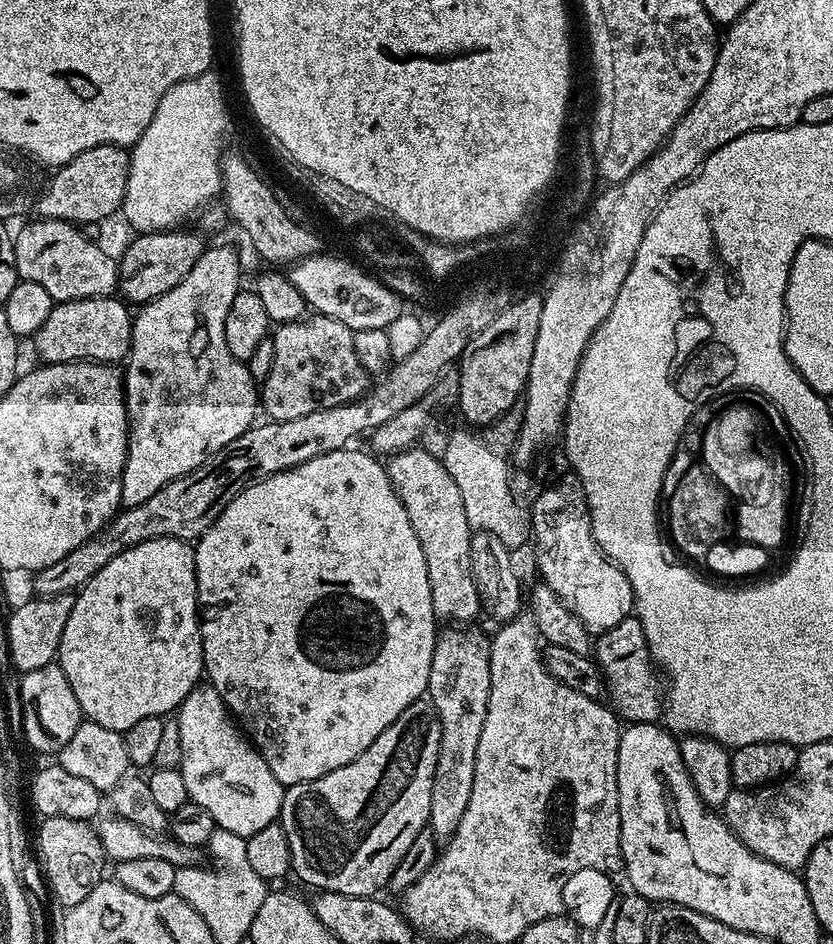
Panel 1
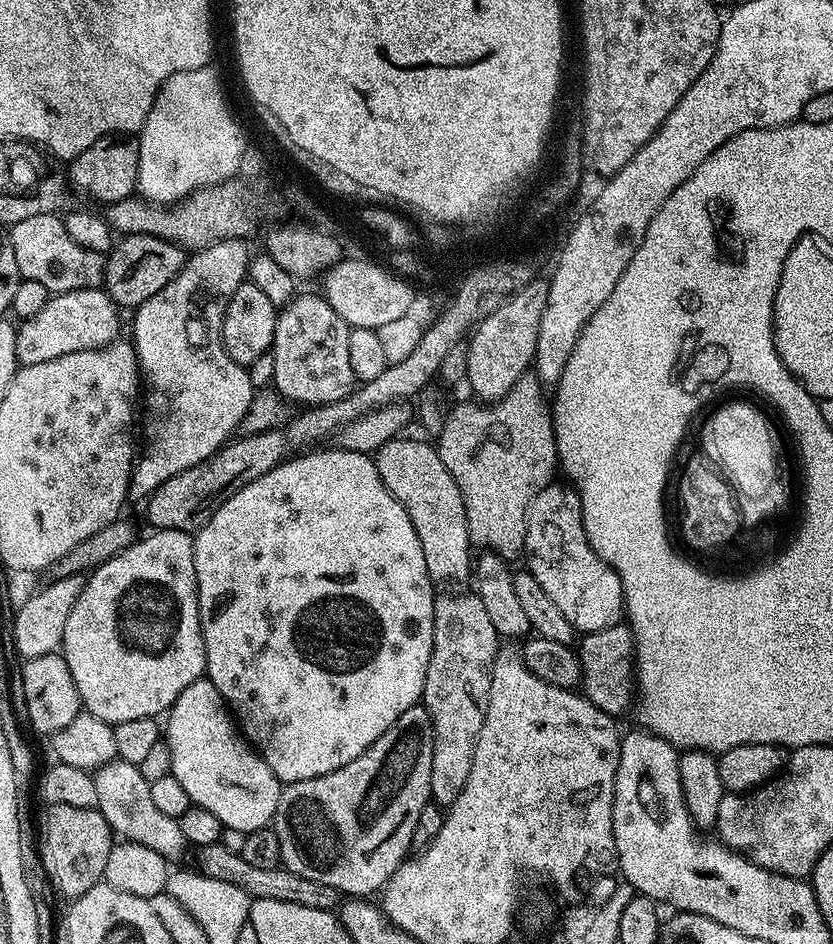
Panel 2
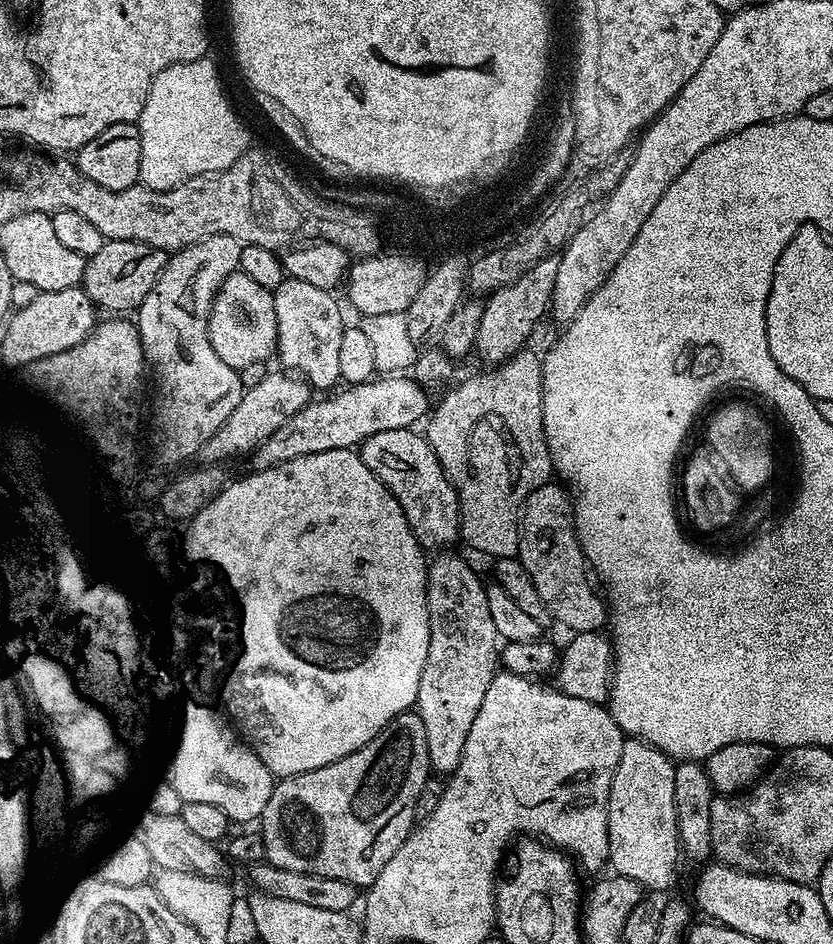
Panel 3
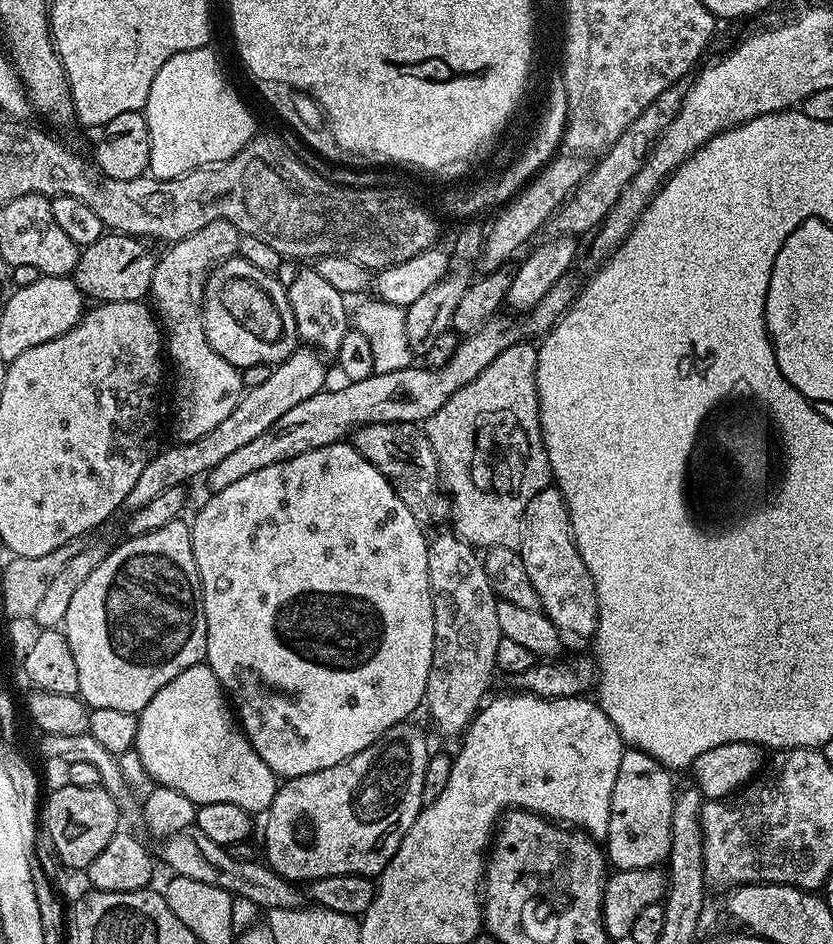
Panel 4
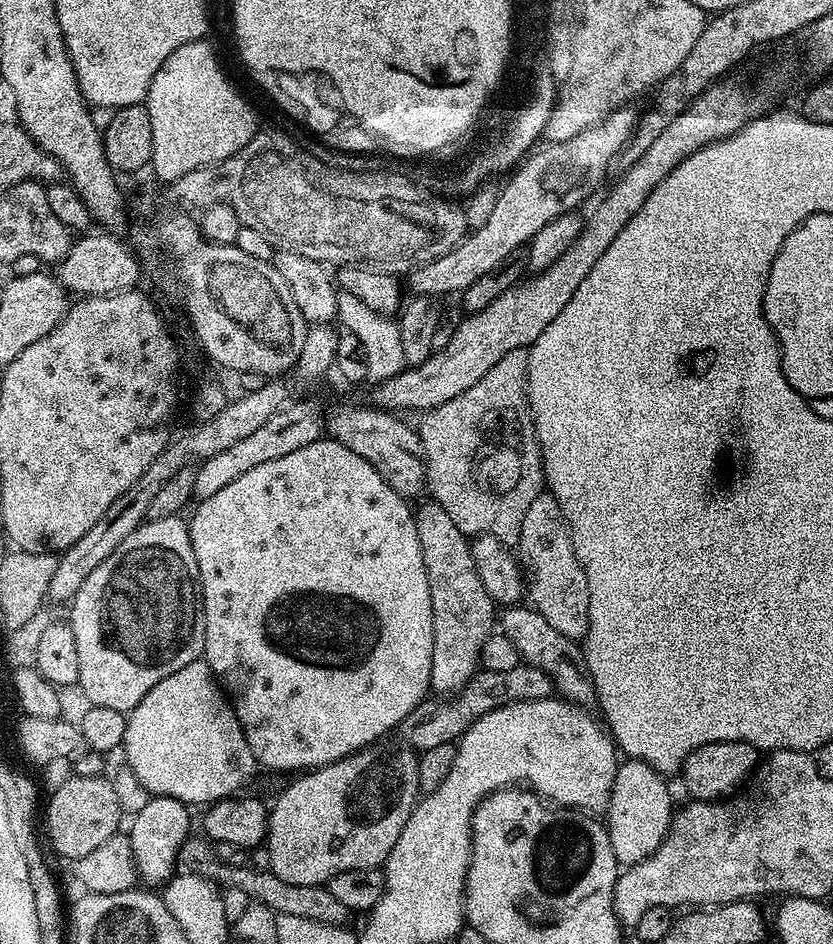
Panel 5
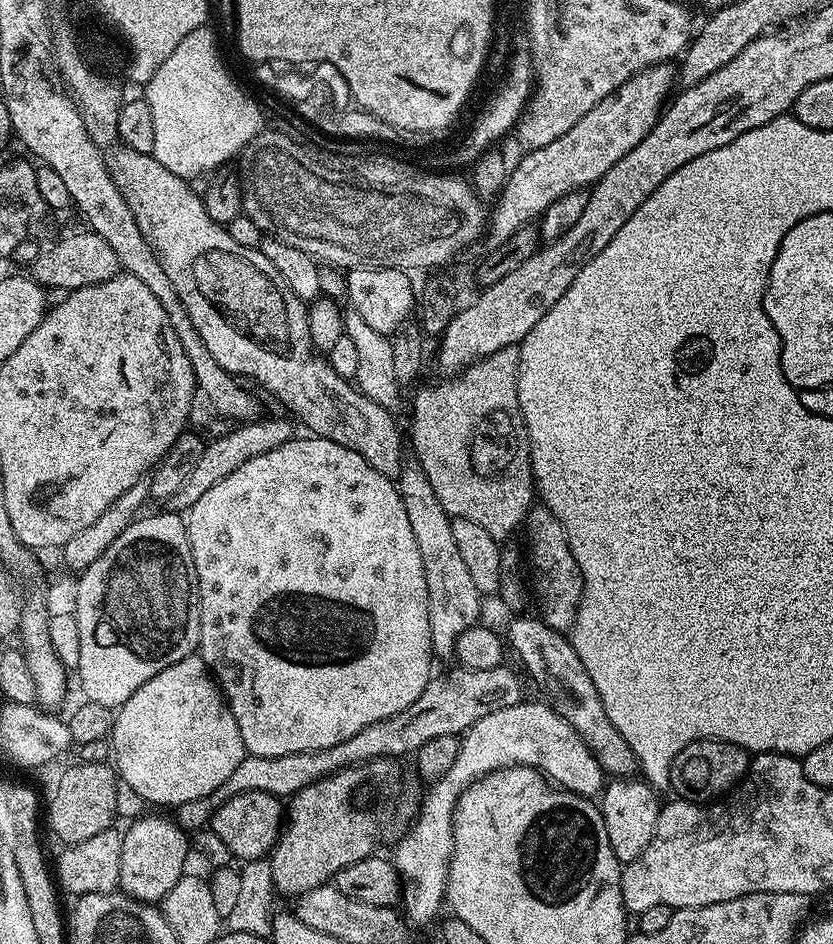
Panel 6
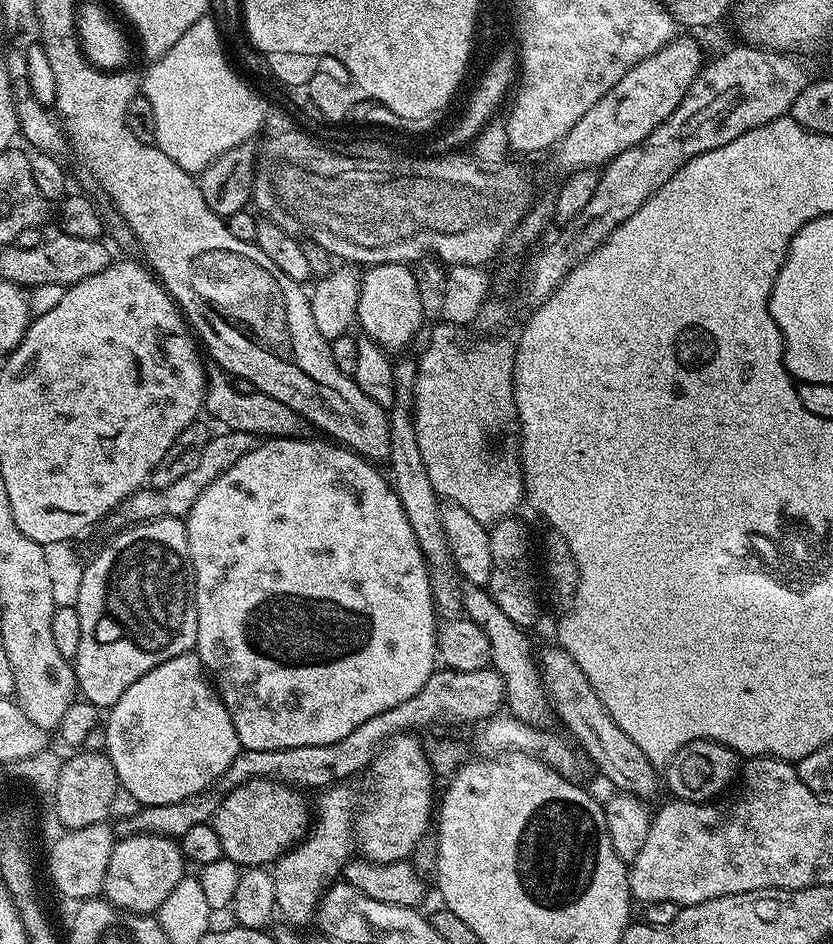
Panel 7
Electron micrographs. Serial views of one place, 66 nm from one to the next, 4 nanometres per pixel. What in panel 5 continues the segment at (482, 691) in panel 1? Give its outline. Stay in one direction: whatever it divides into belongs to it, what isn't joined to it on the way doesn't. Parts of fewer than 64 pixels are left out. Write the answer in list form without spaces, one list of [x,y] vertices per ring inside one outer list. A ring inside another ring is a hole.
[[[427,502],[415,509],[418,546],[422,546],[422,562],[426,562],[426,578],[430,586],[430,606],[434,622],[434,646],[430,666],[430,688],[436,694],[459,694],[481,667],[481,652],[498,620],[497,605],[492,603],[482,578],[474,566],[472,546],[442,506]]]

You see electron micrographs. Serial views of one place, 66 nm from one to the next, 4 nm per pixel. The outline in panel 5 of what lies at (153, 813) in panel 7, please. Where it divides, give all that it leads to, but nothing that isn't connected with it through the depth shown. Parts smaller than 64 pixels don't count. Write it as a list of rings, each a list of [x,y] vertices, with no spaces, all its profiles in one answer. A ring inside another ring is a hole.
[[[520,662],[512,670],[477,671],[476,675],[463,692],[455,698],[428,698],[420,704],[408,717],[400,723],[399,735],[403,743],[413,750],[425,752],[430,746],[442,746],[459,741],[471,724],[490,710],[501,708],[507,704],[530,702],[531,700],[547,700],[553,695],[552,679],[546,670],[538,670],[538,666]]]

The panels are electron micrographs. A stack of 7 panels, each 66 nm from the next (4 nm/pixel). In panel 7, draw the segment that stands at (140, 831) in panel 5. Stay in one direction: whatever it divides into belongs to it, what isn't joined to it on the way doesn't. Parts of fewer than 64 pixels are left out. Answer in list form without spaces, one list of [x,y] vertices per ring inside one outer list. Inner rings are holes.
[[[137,834],[117,839],[110,856],[104,883],[103,899],[123,912],[159,913],[162,902],[170,898],[170,890],[186,875],[186,861],[179,843],[171,836]]]

